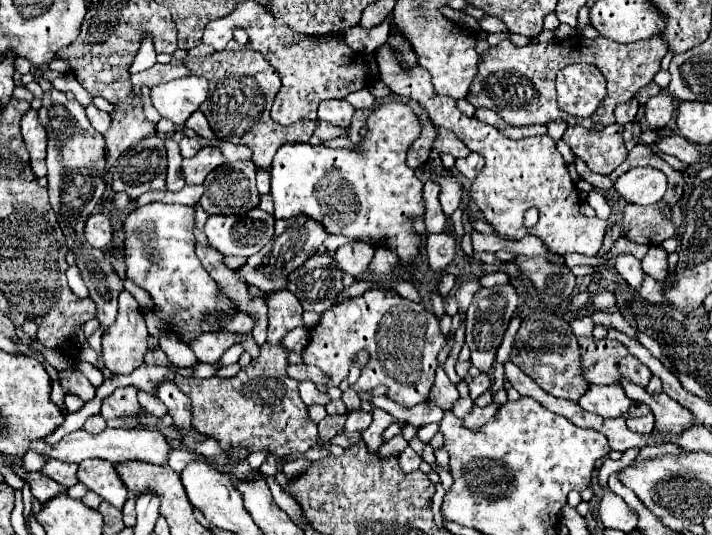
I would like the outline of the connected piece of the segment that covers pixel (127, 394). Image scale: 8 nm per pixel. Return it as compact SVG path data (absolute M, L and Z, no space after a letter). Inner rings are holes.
M124 386L118 388L112 396L108 396L102 404L102 416L106 420L110 418L126 418L130 429L136 428L138 425L138 412L140 412L140 404L136 398L136 388L134 386Z

